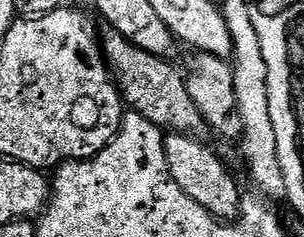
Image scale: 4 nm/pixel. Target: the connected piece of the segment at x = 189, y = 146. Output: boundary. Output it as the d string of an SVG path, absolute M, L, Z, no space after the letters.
M171 133L164 140L164 153L167 156L168 172L179 188L198 202L216 219L232 220L239 215L242 191L237 182L226 170L223 162L199 139L184 133Z

